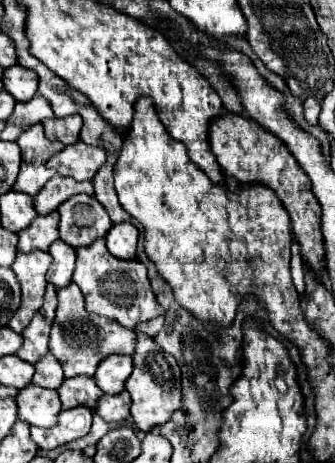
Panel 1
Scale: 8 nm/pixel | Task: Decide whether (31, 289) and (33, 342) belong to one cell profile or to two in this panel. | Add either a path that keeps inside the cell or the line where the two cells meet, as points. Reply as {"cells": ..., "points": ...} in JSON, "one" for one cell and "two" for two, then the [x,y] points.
{"cells":"two","points":[[21,334],[22,331],[30,324],[32,317],[34,317],[34,315],[38,312],[38,309],[42,307],[45,295],[45,288],[47,284]]}

